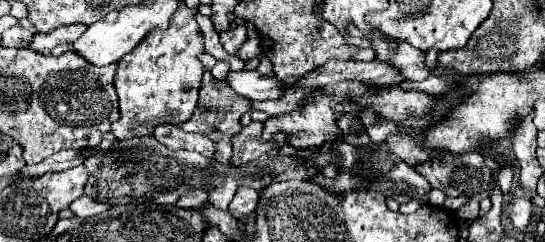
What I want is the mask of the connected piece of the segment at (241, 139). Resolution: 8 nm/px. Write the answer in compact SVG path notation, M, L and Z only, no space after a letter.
M250 122L248 126L244 126L234 138L232 138L232 146L234 146L234 154L232 154L232 164L234 166L246 166L252 160L258 160L262 154L270 152L274 146L282 146L288 138L286 134L278 132L274 134L272 140L264 142L262 140L262 122Z

